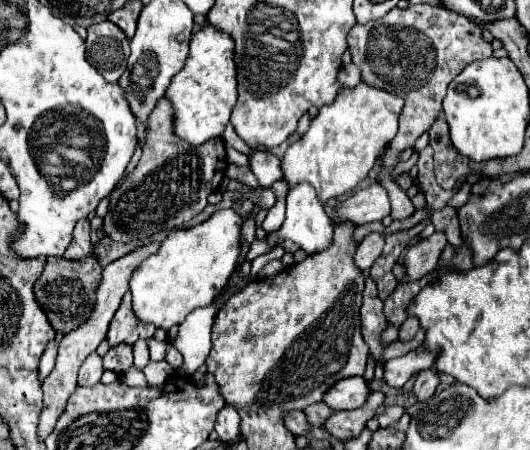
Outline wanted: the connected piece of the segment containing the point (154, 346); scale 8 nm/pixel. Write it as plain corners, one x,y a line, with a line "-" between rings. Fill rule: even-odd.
153,336
147,338
149,350
151,350
151,360
165,360
165,350
167,350
167,342
159,342

